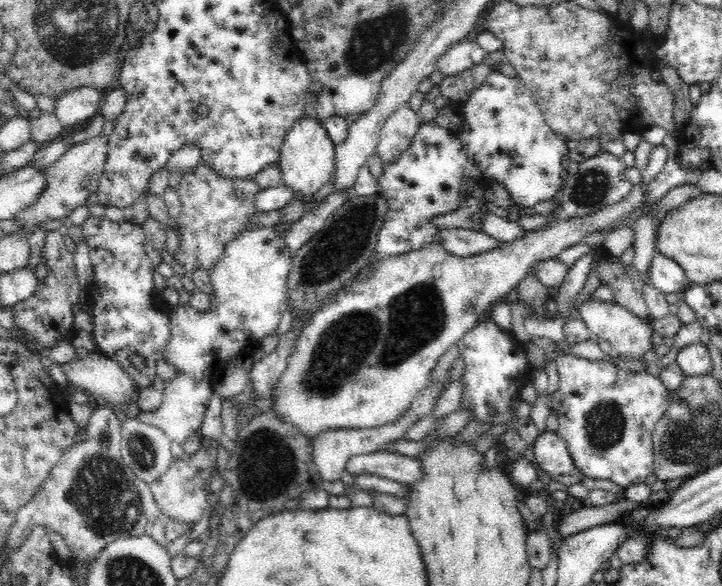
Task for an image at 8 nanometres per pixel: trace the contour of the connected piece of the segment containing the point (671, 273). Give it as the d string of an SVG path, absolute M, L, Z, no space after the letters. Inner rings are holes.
M657 250L652 256L650 268L639 271L642 273L644 284L654 285L664 294L681 296L691 285L688 276L684 275L684 270L678 266L678 263Z

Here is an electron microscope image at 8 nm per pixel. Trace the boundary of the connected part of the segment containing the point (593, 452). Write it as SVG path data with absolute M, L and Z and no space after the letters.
M564 352L556 358L555 362L556 367L558 367L559 384L558 389L553 392L552 412L557 414L560 423L557 434L566 441L569 453L573 458L577 470L582 472L582 474L588 478L596 478L596 480L611 480L614 484L621 486L622 489L625 489L631 484L640 484L641 482L644 482L646 476L654 470L653 442L651 435L655 430L656 424L661 420L664 412L668 410L668 400L670 400L671 390L664 386L660 377L655 377L650 373L636 374L620 370L620 368L616 368L616 366L612 365L608 358L591 362L590 360L584 360L584 358L572 356Z

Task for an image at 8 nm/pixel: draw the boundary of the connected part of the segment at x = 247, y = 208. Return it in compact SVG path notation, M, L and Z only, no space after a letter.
M200 162L194 168L188 168L177 188L181 200L178 223L179 248L173 258L184 266L188 272L202 267L211 268L223 255L224 247L236 235L246 229L260 229L266 226L251 224L251 218L258 212L255 209L257 194L262 191L252 178L240 180L237 178L223 178L218 176L207 164Z

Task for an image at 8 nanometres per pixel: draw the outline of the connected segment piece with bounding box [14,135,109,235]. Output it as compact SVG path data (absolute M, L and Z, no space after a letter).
M98 135L66 149L66 152L47 168L45 187L36 202L16 213L14 220L20 224L17 232L31 235L36 230L40 230L42 224L60 220L68 216L72 210L76 210L78 206L84 206L88 201L93 200L104 170L108 145L109 136Z

